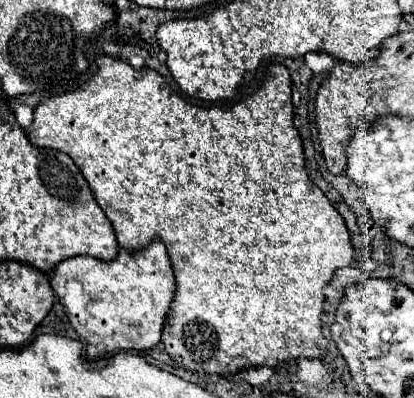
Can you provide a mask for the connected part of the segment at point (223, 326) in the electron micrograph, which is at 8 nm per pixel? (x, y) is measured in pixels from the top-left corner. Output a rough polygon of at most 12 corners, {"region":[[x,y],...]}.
{"region":[[99,57],[37,105],[119,247],[165,243],[171,359],[323,359],[355,263],[291,75],[187,103]]}

